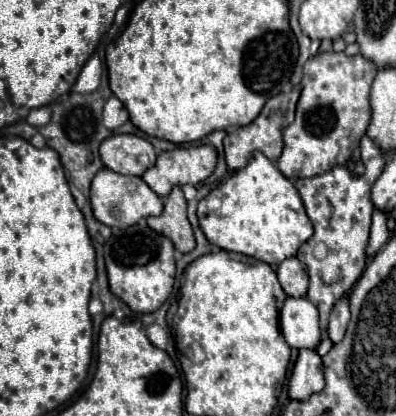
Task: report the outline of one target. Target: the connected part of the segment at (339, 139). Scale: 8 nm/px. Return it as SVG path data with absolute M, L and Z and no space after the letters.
M330 51L318 53L306 61L300 81L302 91L296 105L296 119L284 131L284 151L276 163L288 179L322 175L334 167L350 163L354 149L360 145L360 139L370 125L370 87L376 71L374 63L360 53L348 57L346 53Z

